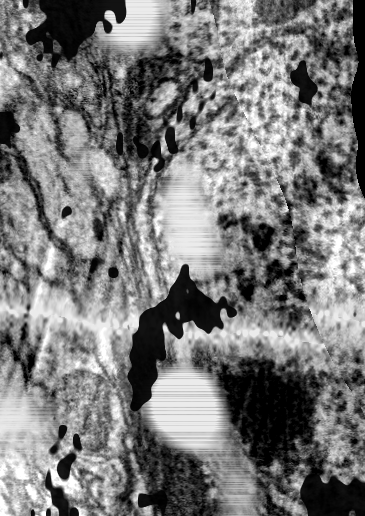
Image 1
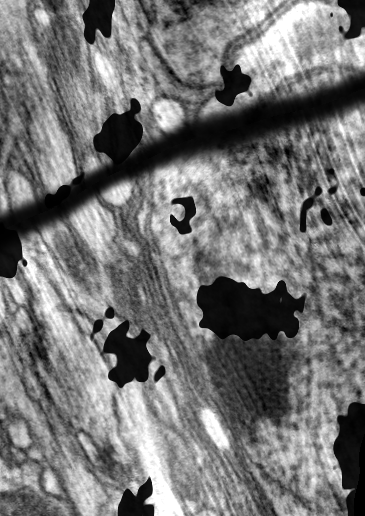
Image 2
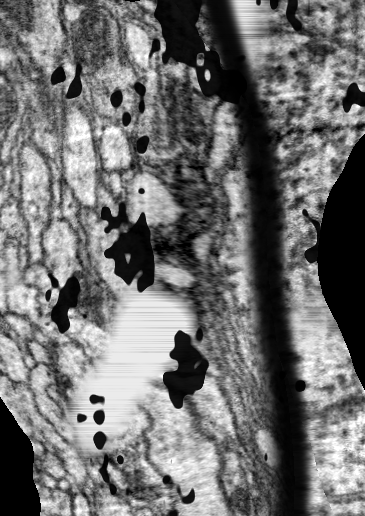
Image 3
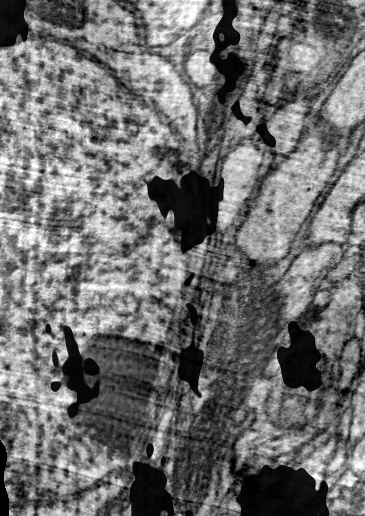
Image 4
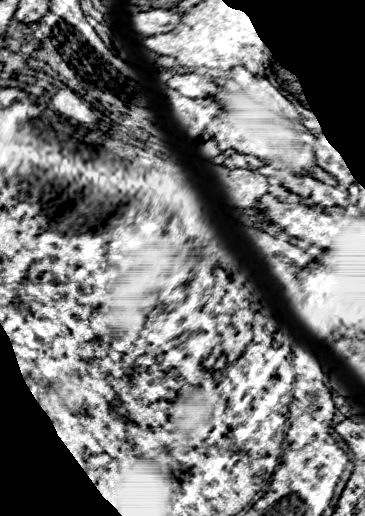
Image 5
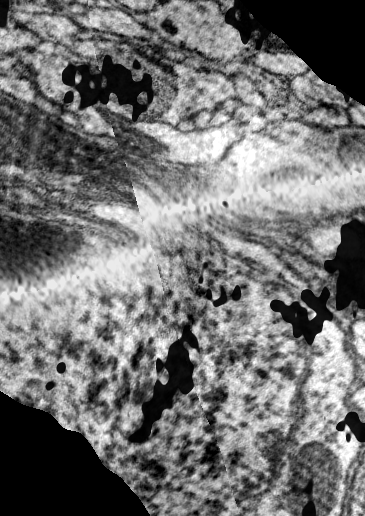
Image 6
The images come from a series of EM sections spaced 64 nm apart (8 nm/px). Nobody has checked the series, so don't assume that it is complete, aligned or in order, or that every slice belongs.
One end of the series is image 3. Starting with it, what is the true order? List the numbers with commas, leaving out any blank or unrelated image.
3, 2, 5, 4, 1, 6

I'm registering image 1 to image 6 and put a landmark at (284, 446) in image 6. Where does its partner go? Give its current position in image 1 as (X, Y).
(275, 43)

